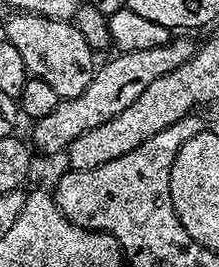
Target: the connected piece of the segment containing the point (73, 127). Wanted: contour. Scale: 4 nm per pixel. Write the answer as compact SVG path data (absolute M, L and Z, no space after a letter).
M177 36L166 46L147 48L147 52L118 53L117 58L111 59L106 66L98 65L94 69L91 84L87 84L78 98L58 101L51 116L43 116L32 123L32 145L38 151L46 150L49 154L57 154L60 150L61 153L68 151L71 143L79 140L79 136L91 132L93 128L99 128L99 124L107 124L107 120L119 116L123 108L131 108L131 104L135 104L135 100L139 100L139 96L143 96L143 92L147 92L147 88L151 88L159 76L167 76L167 72L175 72L179 64L191 60L195 53L195 42L189 38L192 37Z

